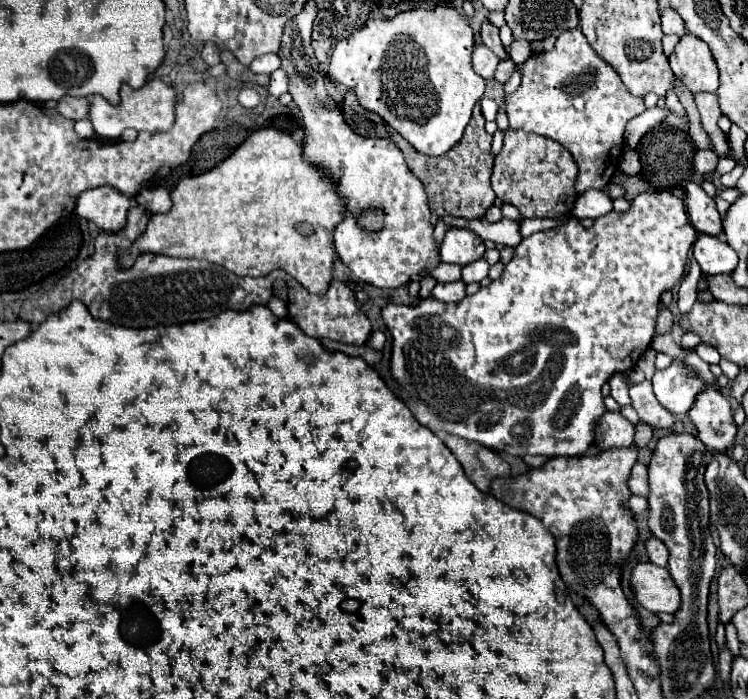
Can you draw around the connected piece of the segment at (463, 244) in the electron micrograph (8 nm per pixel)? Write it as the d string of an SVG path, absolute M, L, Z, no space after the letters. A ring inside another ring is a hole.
M448 229L446 237L440 245L440 257L444 263L456 263L456 265L468 265L480 257L484 257L484 241L468 231L468 229Z

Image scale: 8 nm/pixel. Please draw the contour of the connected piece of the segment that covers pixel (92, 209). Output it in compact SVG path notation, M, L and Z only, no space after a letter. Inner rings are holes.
M98 187L92 191L84 191L78 197L76 213L88 221L94 221L104 231L120 231L126 225L128 209L134 205L134 199L124 197L116 189Z

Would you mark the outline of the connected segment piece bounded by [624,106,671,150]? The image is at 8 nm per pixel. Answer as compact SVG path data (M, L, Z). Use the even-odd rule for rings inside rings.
M655 106L630 120L626 124L624 132L626 147L635 150L644 135L670 113L671 112L667 107L661 109L658 106Z

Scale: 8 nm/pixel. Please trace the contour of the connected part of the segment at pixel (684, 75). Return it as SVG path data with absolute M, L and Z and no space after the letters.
M686 33L678 41L670 55L670 67L692 93L714 93L718 89L716 61L704 41L692 33Z

